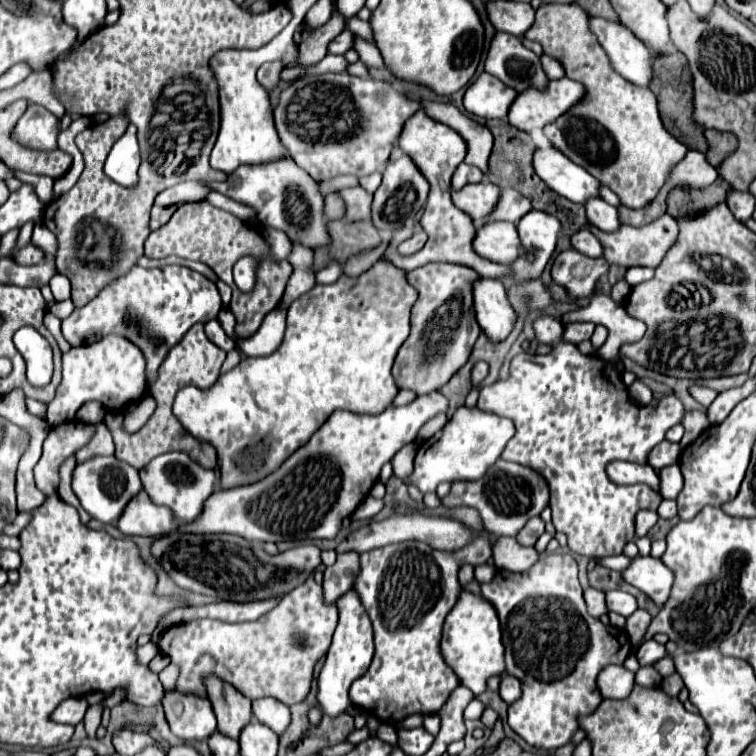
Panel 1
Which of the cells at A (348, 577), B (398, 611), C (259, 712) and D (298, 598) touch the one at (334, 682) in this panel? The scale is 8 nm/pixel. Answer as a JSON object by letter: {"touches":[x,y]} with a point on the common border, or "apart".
{"A":{"touches":[344,594]},"B":{"touches":[373,643]},"C":"apart","D":{"touches":[334,629]}}

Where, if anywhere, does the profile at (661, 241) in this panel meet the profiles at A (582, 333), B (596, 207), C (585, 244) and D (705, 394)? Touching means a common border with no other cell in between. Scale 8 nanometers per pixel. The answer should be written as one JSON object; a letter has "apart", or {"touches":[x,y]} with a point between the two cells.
{"A":"apart","B":{"touches":[603,230]},"C":{"touches":[598,240]},"D":"apart"}

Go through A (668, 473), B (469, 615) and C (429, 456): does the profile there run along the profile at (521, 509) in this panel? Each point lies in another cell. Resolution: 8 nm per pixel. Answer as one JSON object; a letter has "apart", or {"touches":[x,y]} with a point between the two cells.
{"A":"apart","B":"apart","C":{"touches":[479,478]}}

